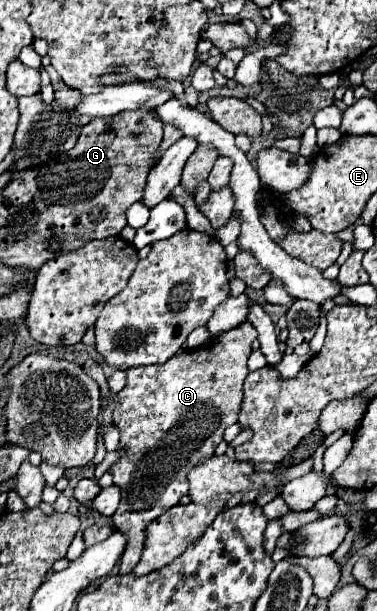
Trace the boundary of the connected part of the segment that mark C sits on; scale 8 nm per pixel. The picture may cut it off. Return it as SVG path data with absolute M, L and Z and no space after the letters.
M246 320L234 330L212 336L200 348L172 356L166 364L128 368L128 384L118 392L120 406L114 410L120 446L126 452L110 468L114 484L122 490L114 528L128 536L120 574L128 574L140 560L146 524L180 502L188 492L188 470L212 456L226 426L238 420L242 384L248 376L246 360L256 338L256 330Z

